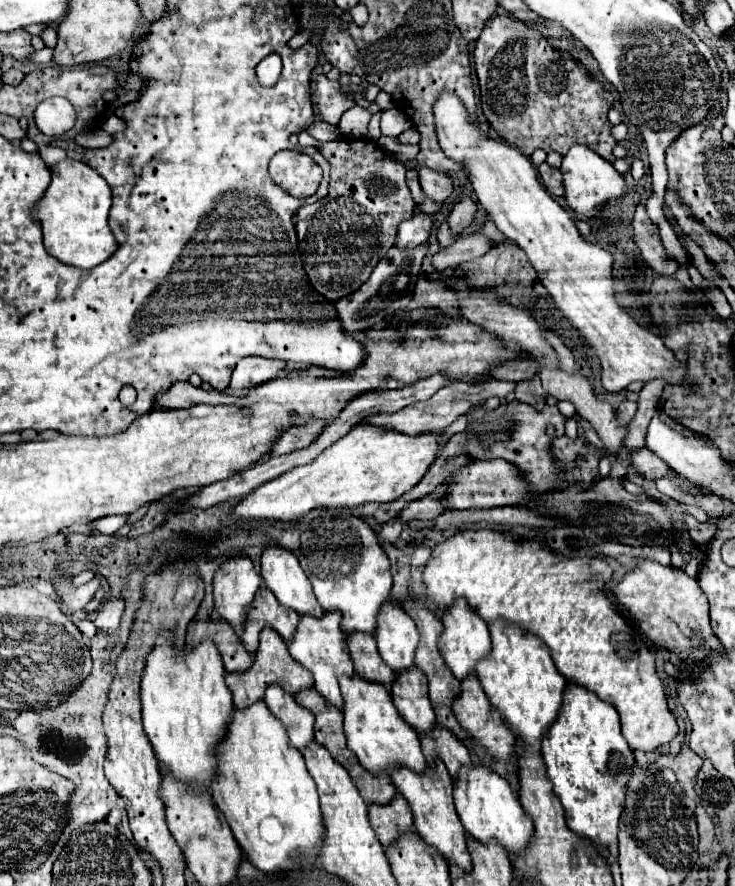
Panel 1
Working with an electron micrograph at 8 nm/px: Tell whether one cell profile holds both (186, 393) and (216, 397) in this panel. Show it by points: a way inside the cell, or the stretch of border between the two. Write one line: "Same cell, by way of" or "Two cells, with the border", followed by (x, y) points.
Same cell, by way of (201, 396)

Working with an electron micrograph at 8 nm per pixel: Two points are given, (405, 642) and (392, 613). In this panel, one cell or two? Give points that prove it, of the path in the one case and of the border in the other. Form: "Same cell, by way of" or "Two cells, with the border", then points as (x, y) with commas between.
Same cell, by way of (399, 628)

